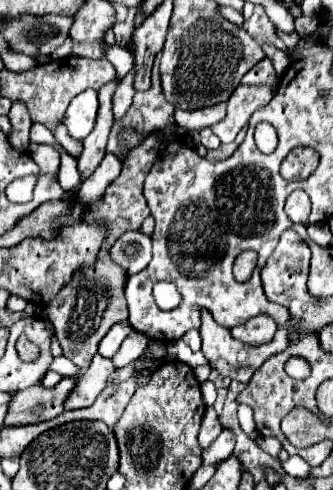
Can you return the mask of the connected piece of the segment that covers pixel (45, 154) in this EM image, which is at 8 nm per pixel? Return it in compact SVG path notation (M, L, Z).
M30 144L28 154L38 164L38 168L40 168L42 174L50 174L50 176L56 176L58 174L60 154L52 146L48 146L48 144Z

